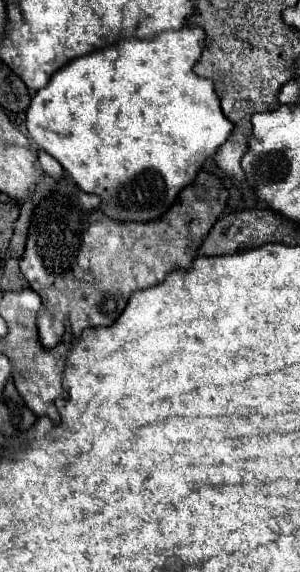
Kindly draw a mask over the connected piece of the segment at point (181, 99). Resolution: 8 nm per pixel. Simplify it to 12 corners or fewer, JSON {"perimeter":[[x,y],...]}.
{"perimeter":[[202,28],[72,60],[34,142],[118,222],[230,136]]}

